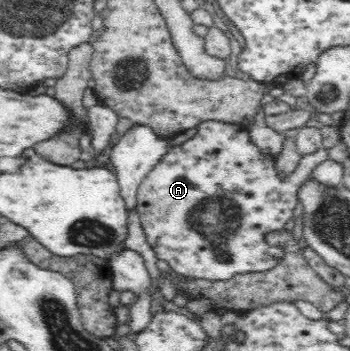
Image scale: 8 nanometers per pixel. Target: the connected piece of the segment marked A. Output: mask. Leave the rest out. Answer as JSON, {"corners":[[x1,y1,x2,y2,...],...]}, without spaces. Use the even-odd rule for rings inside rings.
{"corners":[[204,121,197,132,180,145,170,147,162,160,144,178,138,189,135,209,140,226,158,260,166,260,178,276,206,281,228,280,235,274,264,272,276,266,283,249,268,244,268,234,284,229,297,210,296,188,305,182,312,170,328,160,328,149,302,154,296,170,281,180,275,161,261,156,248,140,248,129,242,124]]}

